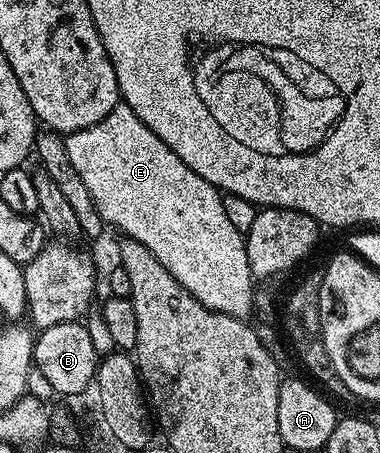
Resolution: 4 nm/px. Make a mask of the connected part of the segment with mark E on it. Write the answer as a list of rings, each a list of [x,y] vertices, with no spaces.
[[[123,102],[116,104],[102,122],[94,122],[86,130],[70,132],[64,136],[66,154],[70,154],[70,163],[74,170],[86,182],[86,190],[90,190],[90,198],[94,198],[94,206],[100,211],[105,225],[124,232],[125,237],[142,242],[178,282],[202,306],[211,312],[221,312],[227,316],[248,318],[253,315],[254,277],[250,270],[250,262],[244,245],[245,233],[234,230],[234,225],[226,218],[224,196],[206,178],[198,178],[134,110]]]

